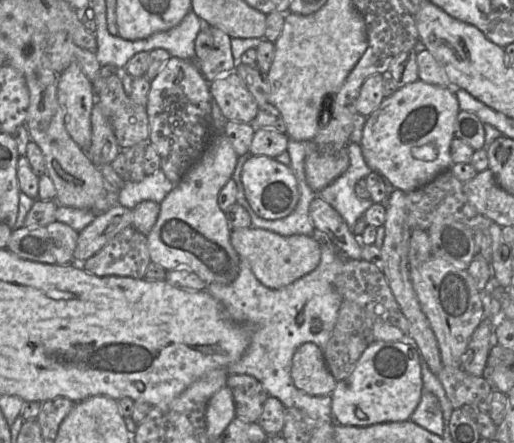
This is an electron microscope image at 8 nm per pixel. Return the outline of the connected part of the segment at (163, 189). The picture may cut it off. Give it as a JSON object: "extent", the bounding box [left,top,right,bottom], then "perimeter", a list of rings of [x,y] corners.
{"extent":[114,169,175,210],"perimeter":[[[158,169],[151,175],[146,175],[141,181],[125,182],[118,194],[114,194],[115,204],[131,210],[145,200],[161,204],[175,185],[162,169]]]}

